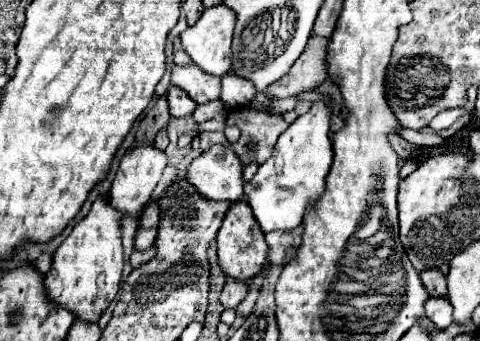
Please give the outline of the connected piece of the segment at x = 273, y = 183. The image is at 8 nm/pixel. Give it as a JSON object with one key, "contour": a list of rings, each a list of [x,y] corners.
{"contour":[[[330,97],[314,101],[306,115],[296,119],[296,125],[290,125],[284,135],[280,135],[272,157],[260,165],[258,173],[244,185],[248,203],[254,211],[256,221],[262,231],[292,231],[300,227],[306,211],[324,195],[326,175],[332,165],[334,149],[330,141],[330,119],[332,107]]]}

